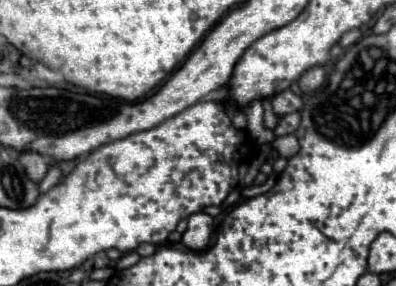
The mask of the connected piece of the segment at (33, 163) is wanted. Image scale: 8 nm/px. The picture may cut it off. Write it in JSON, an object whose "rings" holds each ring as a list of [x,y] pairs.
{"rings":[[[24,152],[24,154],[20,154],[20,162],[28,170],[28,176],[32,178],[32,182],[40,182],[44,178],[44,174],[48,172],[48,162],[40,154]]]}

